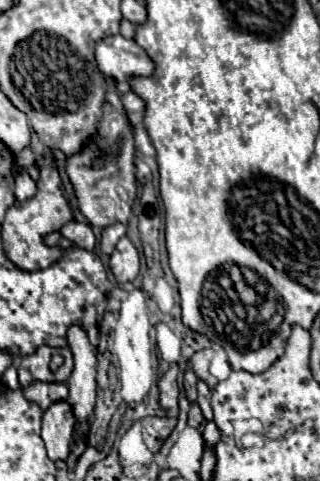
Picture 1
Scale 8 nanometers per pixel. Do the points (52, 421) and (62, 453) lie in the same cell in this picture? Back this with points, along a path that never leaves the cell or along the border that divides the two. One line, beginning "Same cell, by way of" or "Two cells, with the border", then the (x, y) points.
Same cell, by way of (57, 440)

